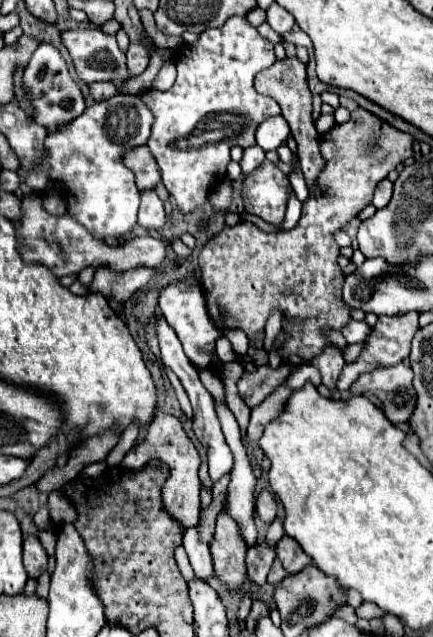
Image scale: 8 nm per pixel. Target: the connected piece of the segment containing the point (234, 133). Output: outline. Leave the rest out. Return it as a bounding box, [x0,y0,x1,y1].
[142,16,280,212]

